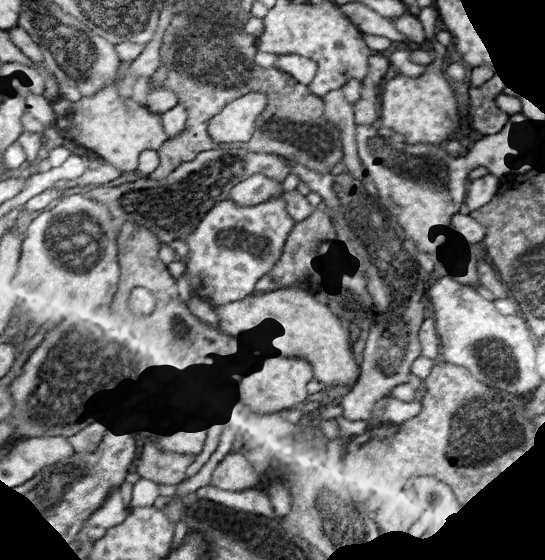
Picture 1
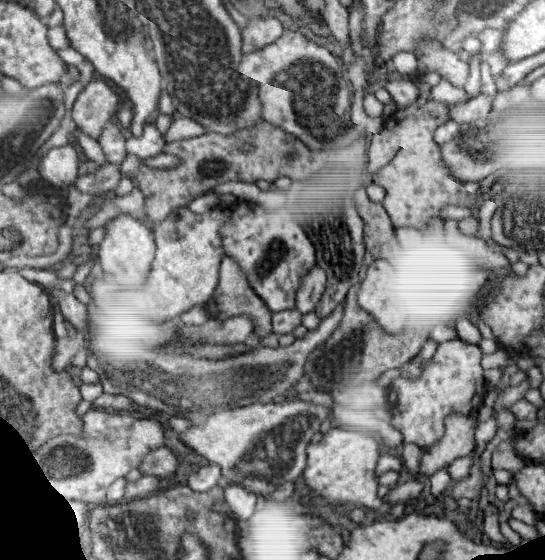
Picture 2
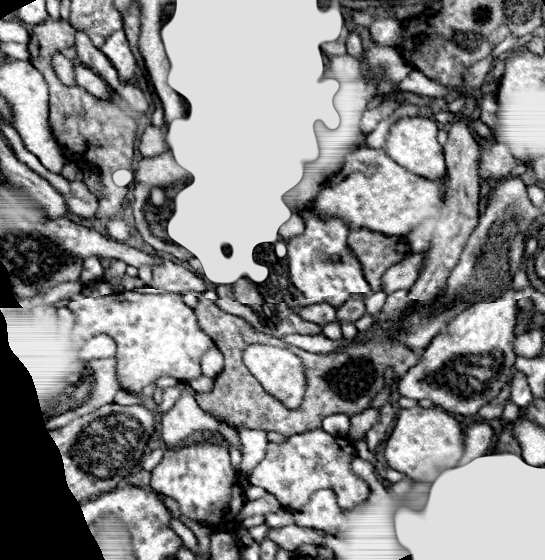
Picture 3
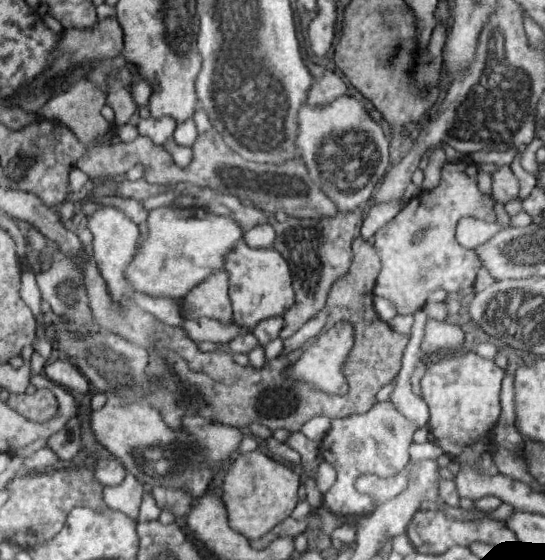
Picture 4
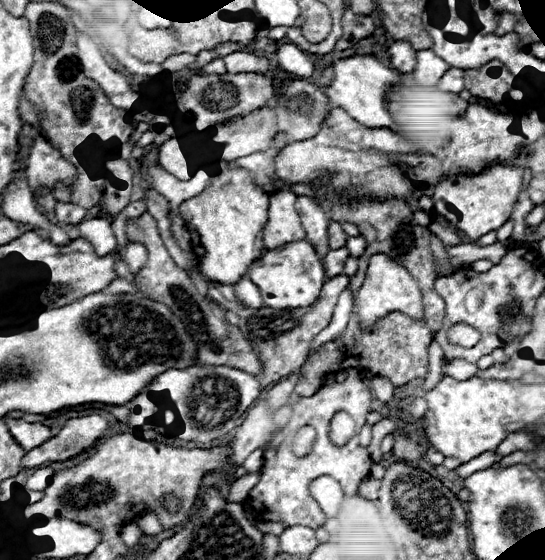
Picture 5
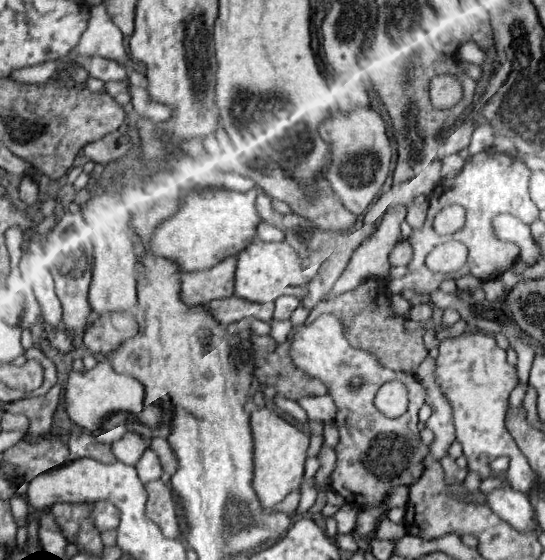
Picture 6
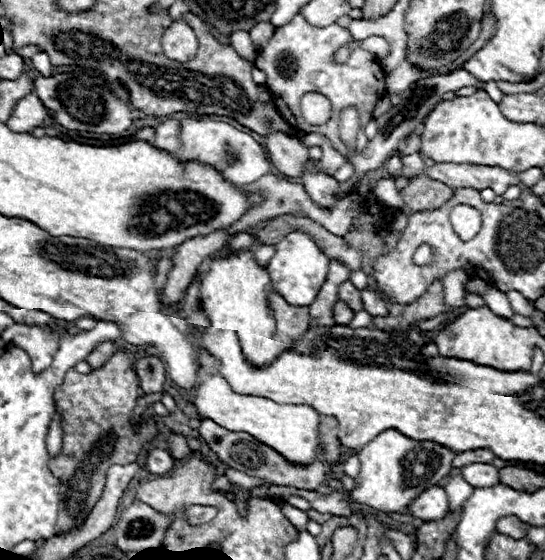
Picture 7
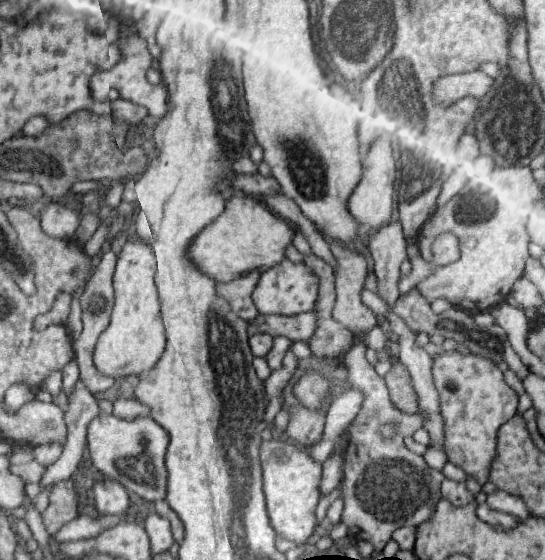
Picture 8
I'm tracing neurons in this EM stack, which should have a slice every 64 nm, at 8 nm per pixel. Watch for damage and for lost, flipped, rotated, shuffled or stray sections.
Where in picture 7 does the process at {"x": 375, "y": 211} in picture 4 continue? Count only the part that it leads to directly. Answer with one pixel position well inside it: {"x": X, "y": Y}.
{"x": 324, "y": 189}

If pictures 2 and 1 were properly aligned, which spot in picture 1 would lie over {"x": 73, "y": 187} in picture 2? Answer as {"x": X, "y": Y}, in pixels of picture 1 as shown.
{"x": 251, "y": 452}

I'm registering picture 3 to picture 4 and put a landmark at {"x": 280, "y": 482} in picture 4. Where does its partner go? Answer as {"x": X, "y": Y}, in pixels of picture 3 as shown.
{"x": 397, "y": 448}

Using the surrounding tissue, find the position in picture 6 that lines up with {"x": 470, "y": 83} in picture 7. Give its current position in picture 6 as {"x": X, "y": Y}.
{"x": 523, "y": 360}

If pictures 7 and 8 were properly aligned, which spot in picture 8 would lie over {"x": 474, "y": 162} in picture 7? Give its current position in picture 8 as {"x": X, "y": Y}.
{"x": 447, "y": 417}

